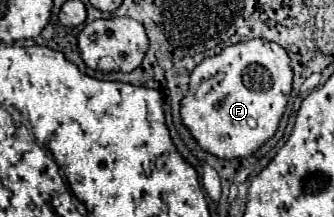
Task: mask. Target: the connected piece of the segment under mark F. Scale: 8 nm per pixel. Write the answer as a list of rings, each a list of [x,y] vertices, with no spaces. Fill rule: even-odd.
[[[250,39],[230,47],[224,47],[214,57],[204,59],[196,69],[190,73],[188,93],[180,101],[180,117],[182,125],[190,131],[194,141],[200,145],[202,151],[216,155],[218,159],[238,159],[248,157],[256,149],[260,149],[278,129],[278,123],[286,111],[288,97],[292,91],[292,67],[288,53],[272,41],[264,39]],[[248,69],[248,87],[244,85],[244,71]]]

